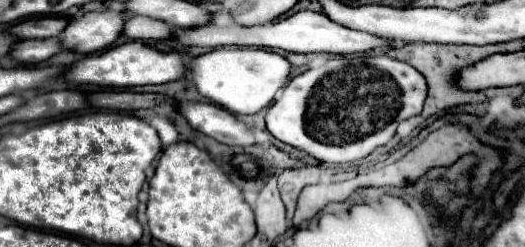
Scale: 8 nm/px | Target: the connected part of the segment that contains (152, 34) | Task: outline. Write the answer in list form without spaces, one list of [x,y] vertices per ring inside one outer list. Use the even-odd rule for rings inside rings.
[[[132,17],[124,27],[124,35],[136,41],[162,41],[162,39],[168,39],[168,33],[172,33],[172,29],[176,27],[160,19]]]

